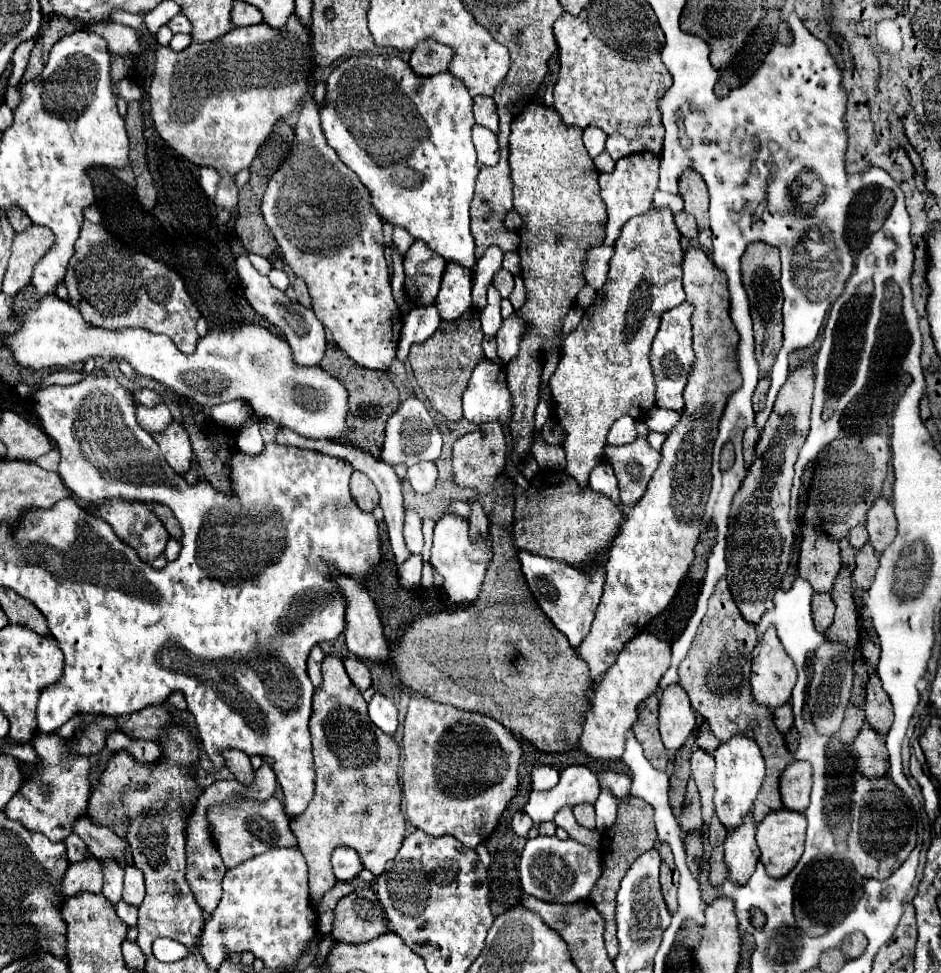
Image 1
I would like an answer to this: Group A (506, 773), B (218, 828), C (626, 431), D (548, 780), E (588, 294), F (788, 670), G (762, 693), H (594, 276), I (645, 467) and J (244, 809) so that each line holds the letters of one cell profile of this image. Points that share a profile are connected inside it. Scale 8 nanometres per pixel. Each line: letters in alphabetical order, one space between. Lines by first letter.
A
B J
C
D
E
F G
H
I

